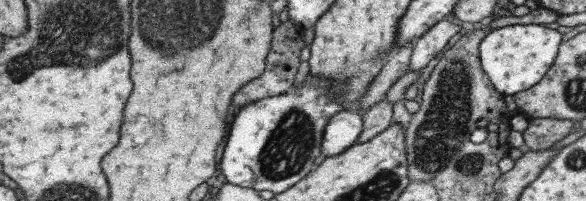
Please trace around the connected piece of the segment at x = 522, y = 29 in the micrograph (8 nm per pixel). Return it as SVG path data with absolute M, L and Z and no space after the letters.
M514 24L488 30L479 45L482 69L490 83L504 95L527 90L537 84L557 58L562 34L540 24Z

